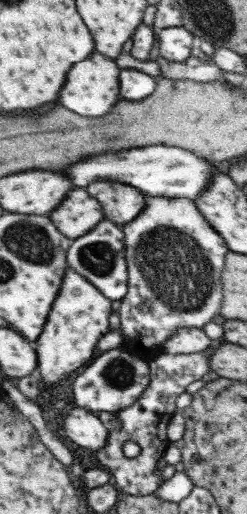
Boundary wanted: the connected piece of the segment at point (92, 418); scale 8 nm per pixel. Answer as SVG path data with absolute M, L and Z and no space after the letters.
M75 406L64 419L66 436L79 447L97 454L110 441L110 431L90 410Z

